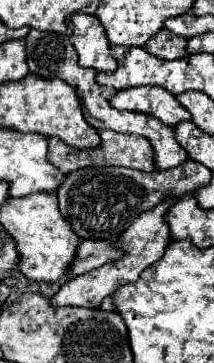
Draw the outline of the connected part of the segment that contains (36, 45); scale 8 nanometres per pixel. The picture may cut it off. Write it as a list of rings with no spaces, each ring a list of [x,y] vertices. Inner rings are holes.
[[[31,29],[27,35],[27,61],[29,61],[29,71],[39,75],[39,77],[57,77],[65,83],[69,83],[73,87],[73,91],[77,93],[79,101],[83,103],[83,117],[85,121],[95,127],[95,129],[111,129],[117,133],[133,133],[133,135],[141,135],[145,139],[149,139],[153,153],[155,153],[155,167],[157,169],[171,169],[177,167],[181,163],[185,163],[187,151],[183,151],[183,147],[175,141],[173,137],[173,129],[159,123],[159,119],[155,117],[147,117],[141,113],[133,113],[133,111],[117,111],[109,105],[109,99],[117,93],[113,87],[99,87],[95,81],[95,71],[93,69],[83,69],[77,63],[77,55],[75,55],[75,47],[71,45],[69,37],[59,35],[59,33],[43,33],[37,29]]]

